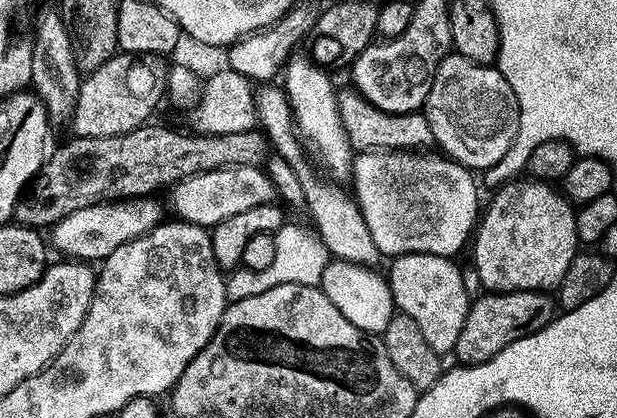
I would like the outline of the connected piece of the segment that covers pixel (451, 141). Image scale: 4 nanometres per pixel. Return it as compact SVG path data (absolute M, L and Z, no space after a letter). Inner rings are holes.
M449 54L438 66L422 111L428 119L435 147L449 160L464 164L471 170L493 168L516 141L520 125L518 98L499 67L479 64L459 54Z

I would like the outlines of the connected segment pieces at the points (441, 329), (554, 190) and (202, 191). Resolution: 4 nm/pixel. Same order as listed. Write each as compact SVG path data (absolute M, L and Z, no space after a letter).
M406 253L404 256L395 257L391 261L392 269L386 272L395 307L403 315L414 318L414 322L418 322L418 327L422 329L422 335L426 338L426 342L430 342L431 348L441 354L451 353L455 349L458 334L462 334L462 322L466 322L470 303L462 284L461 265L452 263L456 262L446 256L435 256L430 253Z
M517 178L491 193L492 201L483 209L474 232L472 256L483 287L488 292L548 292L559 289L570 262L581 247L576 229L576 208L559 187L543 180Z
M226 166L218 170L199 172L196 176L181 180L171 189L170 195L172 208L179 219L185 220L187 224L198 224L210 230L218 222L226 222L226 218L242 214L242 210L273 203L278 193L276 183L263 167Z

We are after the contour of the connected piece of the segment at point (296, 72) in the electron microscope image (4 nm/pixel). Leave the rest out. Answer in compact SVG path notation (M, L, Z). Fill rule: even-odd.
M296 54L289 59L283 69L282 87L288 94L292 114L296 118L296 127L305 145L311 148L314 156L316 152L315 159L318 162L320 159L321 164L329 172L327 175L333 181L344 182L352 175L354 149L342 126L336 101L338 88L332 85L332 80L328 76L331 75L325 69L319 68L307 55Z

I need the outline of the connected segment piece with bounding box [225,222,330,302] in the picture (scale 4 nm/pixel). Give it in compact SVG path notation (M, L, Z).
M286 222L274 235L276 253L274 264L266 271L250 271L245 268L235 269L225 281L225 288L230 302L241 301L262 294L276 284L297 283L302 285L319 285L323 272L330 261L330 253L320 236L298 224Z

